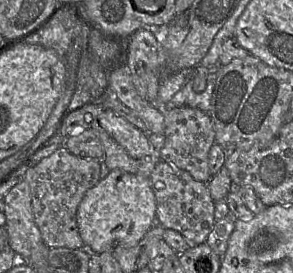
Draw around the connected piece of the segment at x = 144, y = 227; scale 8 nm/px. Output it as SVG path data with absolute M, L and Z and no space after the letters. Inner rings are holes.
M114 169L90 188L76 212L84 248L91 253L112 251L116 246L136 246L157 223L156 200L149 178Z

